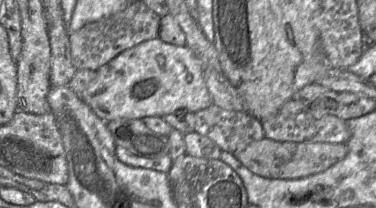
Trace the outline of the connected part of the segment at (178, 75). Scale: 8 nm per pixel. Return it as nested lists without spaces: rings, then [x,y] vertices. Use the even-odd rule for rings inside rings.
[[[159,37],[142,42],[121,52],[96,71],[96,77],[82,93],[83,101],[103,121],[115,119],[142,119],[149,116],[165,116],[184,110],[195,113],[213,104],[207,88],[201,63],[187,46],[176,46]]]

